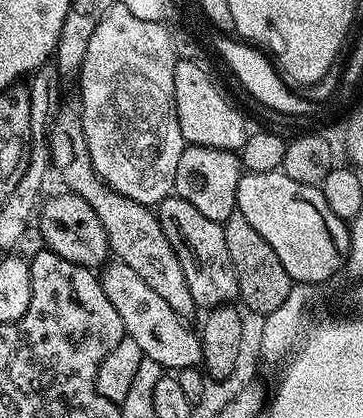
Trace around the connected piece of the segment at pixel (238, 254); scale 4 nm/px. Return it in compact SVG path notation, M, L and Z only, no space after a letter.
M239 212L229 215L229 219L222 222L222 227L225 231L225 243L229 247L229 259L233 259L233 267L237 271L238 300L244 301L253 312L259 313L258 315L277 311L277 307L285 303L293 284L289 271L285 271L273 247L265 243L264 237L251 226L245 215Z

